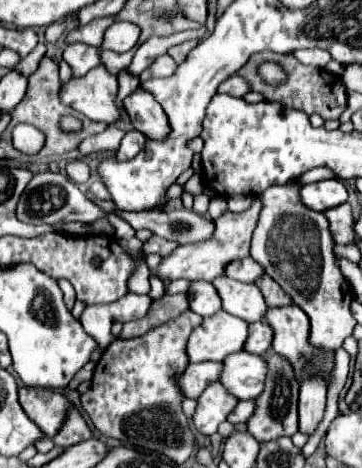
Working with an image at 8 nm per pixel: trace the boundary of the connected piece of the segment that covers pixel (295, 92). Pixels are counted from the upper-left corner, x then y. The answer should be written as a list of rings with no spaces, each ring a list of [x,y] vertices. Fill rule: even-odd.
[[[268,51],[256,53],[256,55],[250,57],[248,65],[244,65],[244,69],[240,69],[238,75],[248,79],[252,91],[260,91],[268,101],[278,101],[278,103],[282,103],[286,107],[300,109],[300,111],[304,111],[308,115],[318,113],[322,119],[338,119],[342,115],[342,111],[346,109],[346,89],[344,89],[340,77],[332,75],[328,71],[310,67],[310,65],[302,65],[292,55],[278,55],[278,53],[268,53]],[[264,61],[274,61],[278,65],[282,65],[282,69],[286,73],[286,81],[282,85],[272,87],[258,75],[258,65],[262,65]]]

